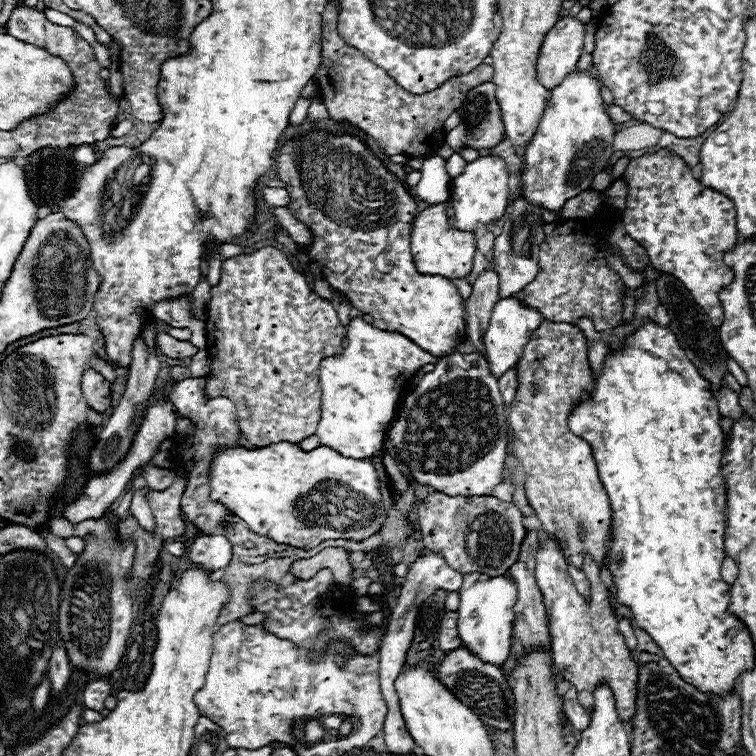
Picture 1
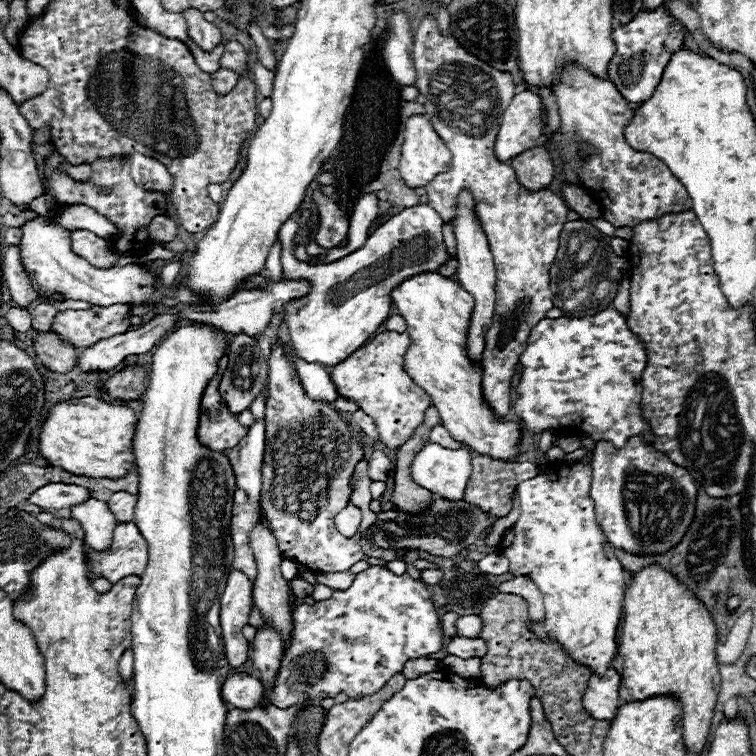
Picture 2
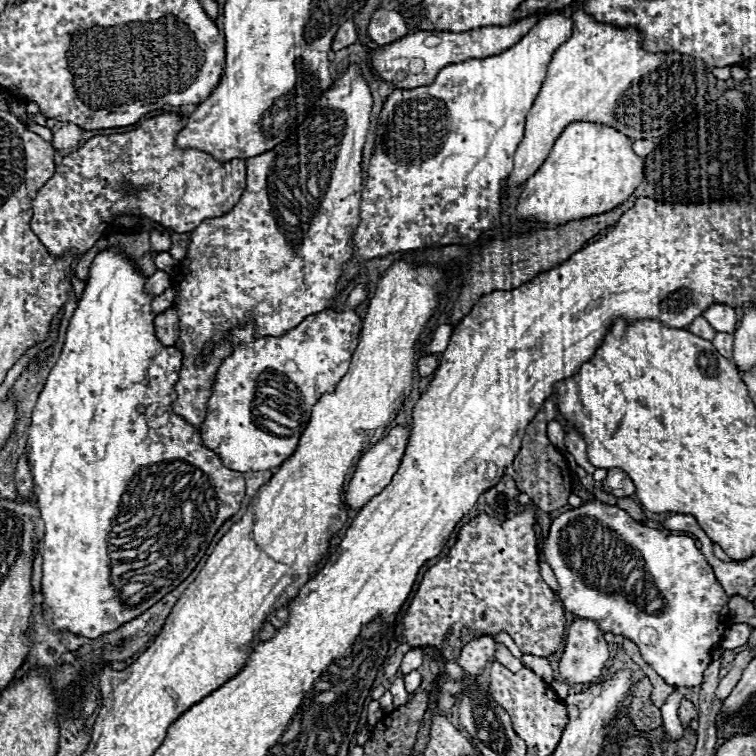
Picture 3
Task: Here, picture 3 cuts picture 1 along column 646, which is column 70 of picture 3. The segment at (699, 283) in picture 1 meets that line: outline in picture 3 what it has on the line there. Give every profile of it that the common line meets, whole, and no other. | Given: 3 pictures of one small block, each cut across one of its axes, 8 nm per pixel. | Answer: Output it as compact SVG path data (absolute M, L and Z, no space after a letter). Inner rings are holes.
M154 116L126 134L96 136L84 142L70 156L62 158L62 162L56 164L54 176L38 190L38 196L32 204L32 230L48 248L48 252L52 256L66 256L66 252L74 256L86 254L100 240L100 236L112 228L112 220L116 216L148 218L170 232L192 232L202 220L218 218L230 212L230 208L234 208L234 204L240 200L242 188L246 186L244 160L230 160L222 164L200 150L174 148L174 136L184 126L186 116Z

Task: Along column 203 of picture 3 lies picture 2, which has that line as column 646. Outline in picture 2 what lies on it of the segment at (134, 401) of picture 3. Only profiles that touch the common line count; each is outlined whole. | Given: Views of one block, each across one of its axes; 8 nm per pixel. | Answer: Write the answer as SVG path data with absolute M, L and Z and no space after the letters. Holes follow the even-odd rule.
M632 436L624 448L614 448L608 440L596 442L590 466L594 514L612 548L654 556L680 544L694 520L698 496L698 488L686 468L672 464L668 454L658 452L640 436Z

